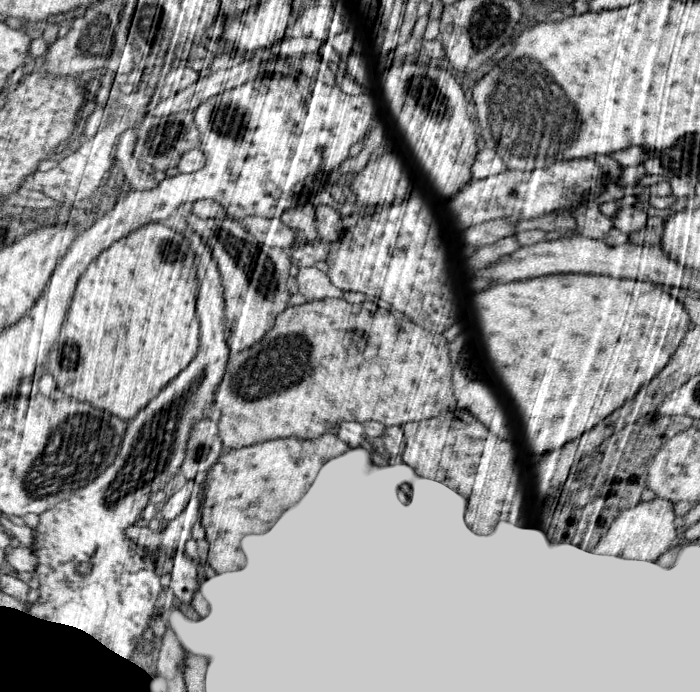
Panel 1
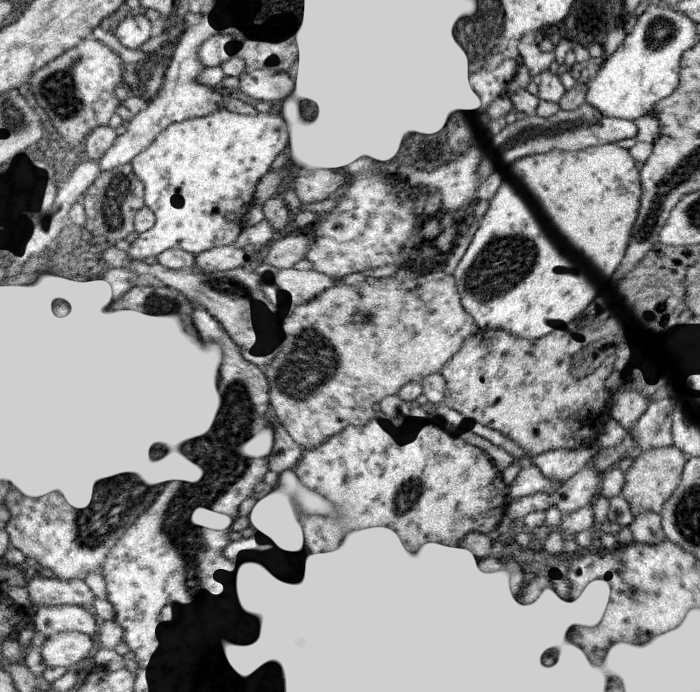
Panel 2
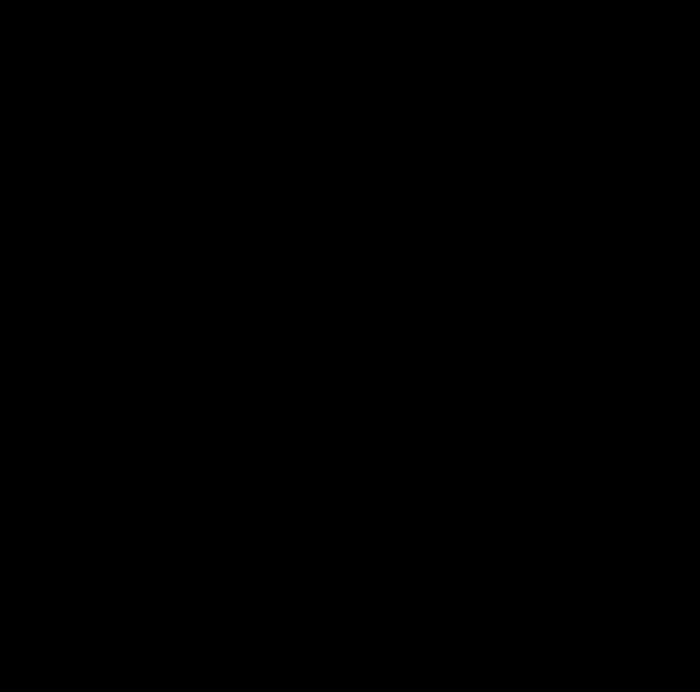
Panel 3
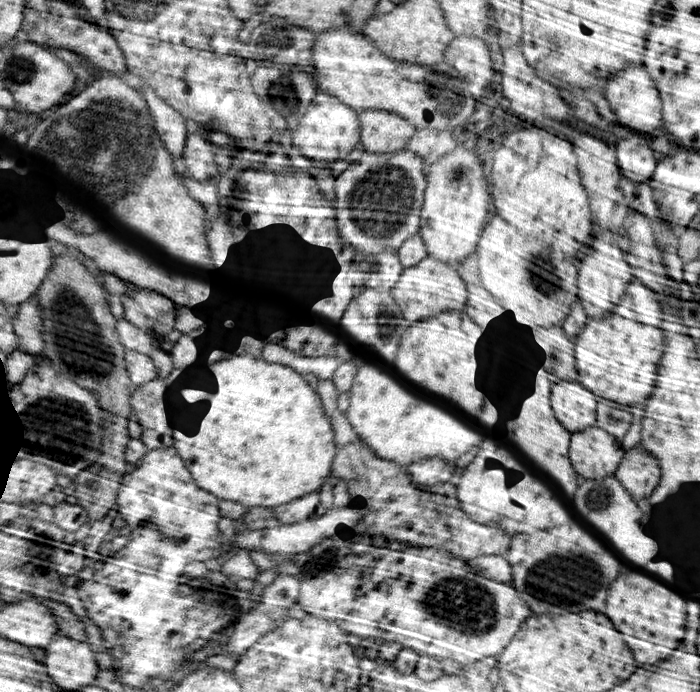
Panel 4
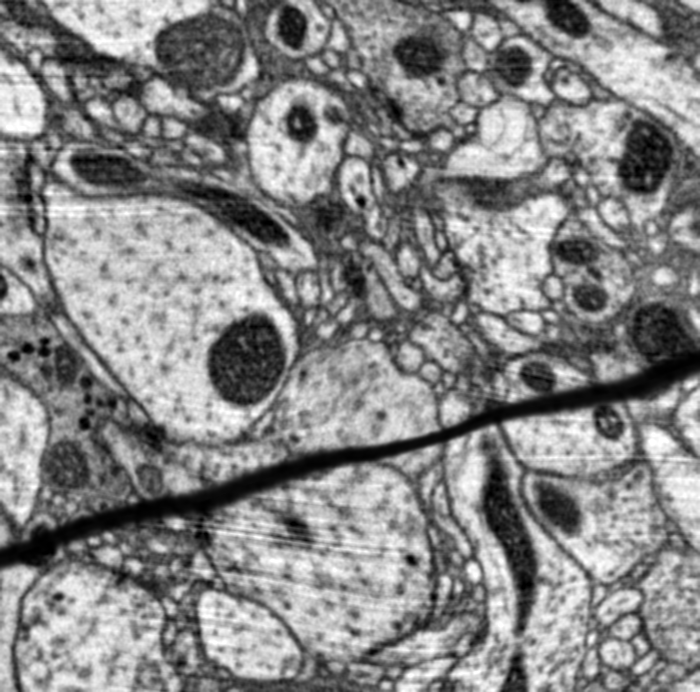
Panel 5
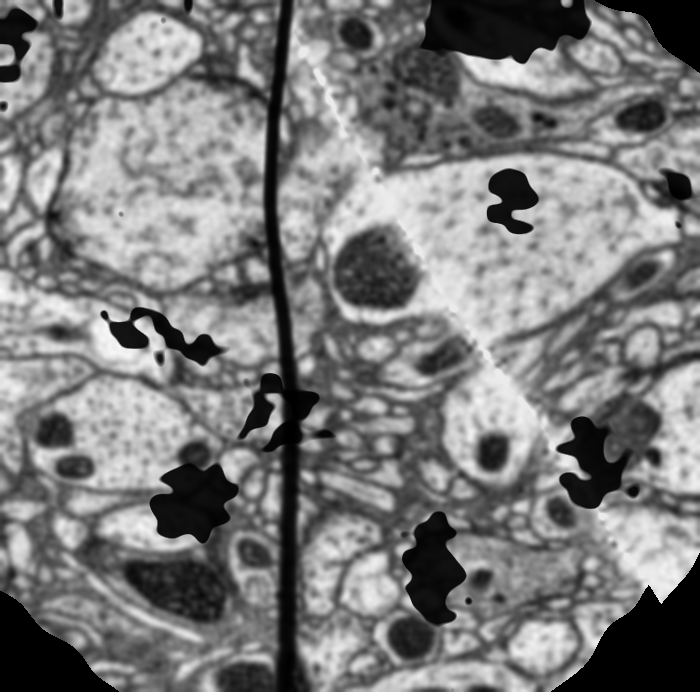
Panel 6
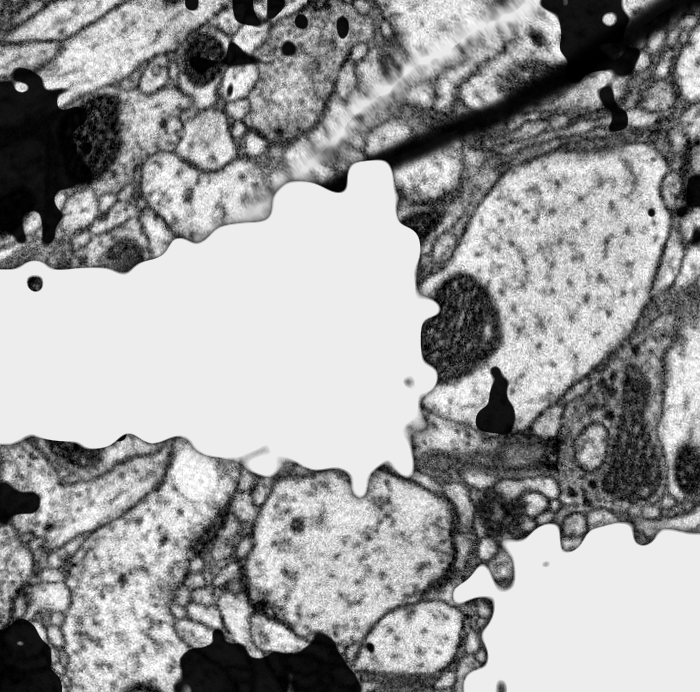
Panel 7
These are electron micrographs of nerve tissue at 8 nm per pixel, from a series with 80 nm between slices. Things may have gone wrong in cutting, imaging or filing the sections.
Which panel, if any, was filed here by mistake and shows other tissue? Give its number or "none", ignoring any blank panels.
4

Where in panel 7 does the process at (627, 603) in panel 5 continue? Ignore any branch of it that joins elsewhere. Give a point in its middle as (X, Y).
(57, 597)

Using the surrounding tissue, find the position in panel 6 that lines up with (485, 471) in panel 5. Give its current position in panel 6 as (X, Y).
(114, 346)

